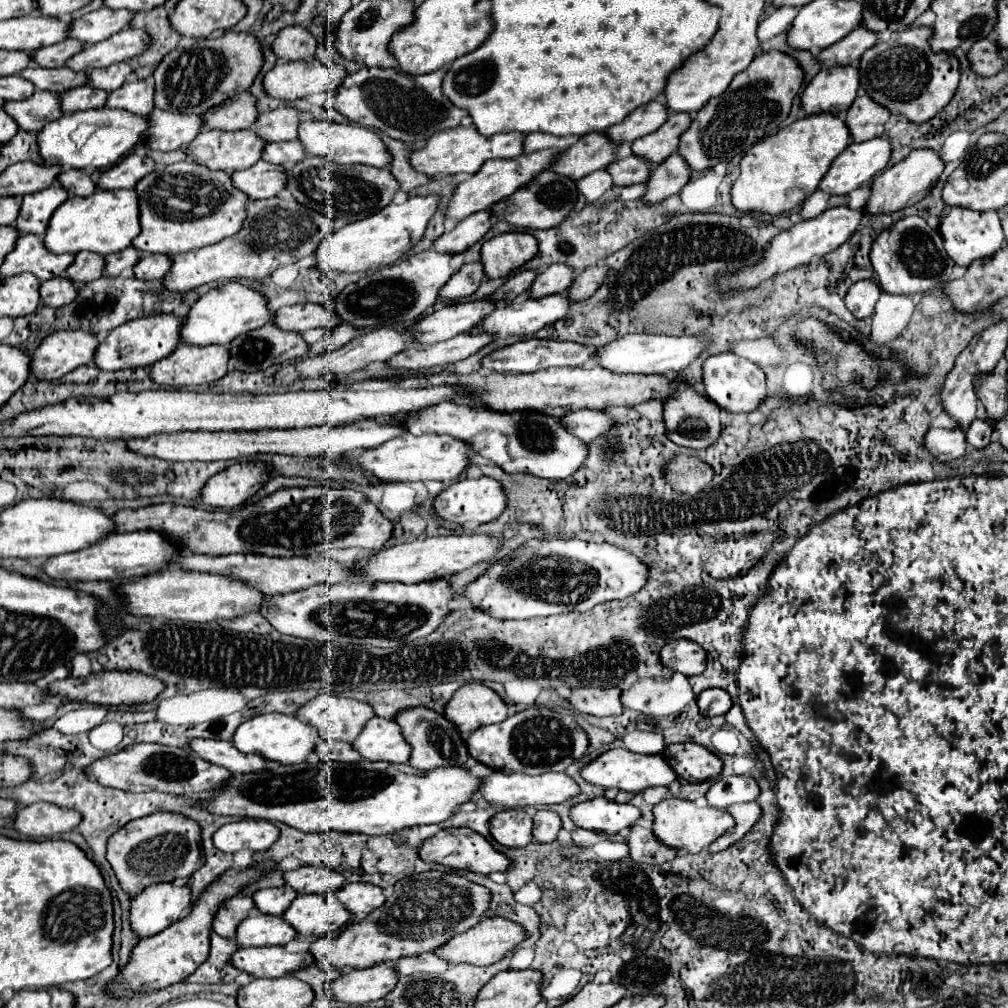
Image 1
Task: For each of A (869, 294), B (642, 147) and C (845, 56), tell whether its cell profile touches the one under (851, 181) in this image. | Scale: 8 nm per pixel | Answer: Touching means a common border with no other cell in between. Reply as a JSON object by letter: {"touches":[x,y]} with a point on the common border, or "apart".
{"A":"apart","B":"apart","C":"apart"}

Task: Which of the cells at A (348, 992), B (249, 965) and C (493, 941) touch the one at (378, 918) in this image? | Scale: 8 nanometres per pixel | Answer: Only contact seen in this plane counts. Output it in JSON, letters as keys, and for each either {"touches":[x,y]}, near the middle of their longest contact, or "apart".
{"A":{"touches":[368,966]},"B":{"touches":[312,955]},"C":{"touches":[458,934]}}

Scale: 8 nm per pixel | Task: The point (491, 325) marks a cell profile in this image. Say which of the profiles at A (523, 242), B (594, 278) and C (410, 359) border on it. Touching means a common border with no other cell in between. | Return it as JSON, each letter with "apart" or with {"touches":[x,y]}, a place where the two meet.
{"A":"apart","B":{"touches":[570,298]},"C":{"touches":[485,332]}}

